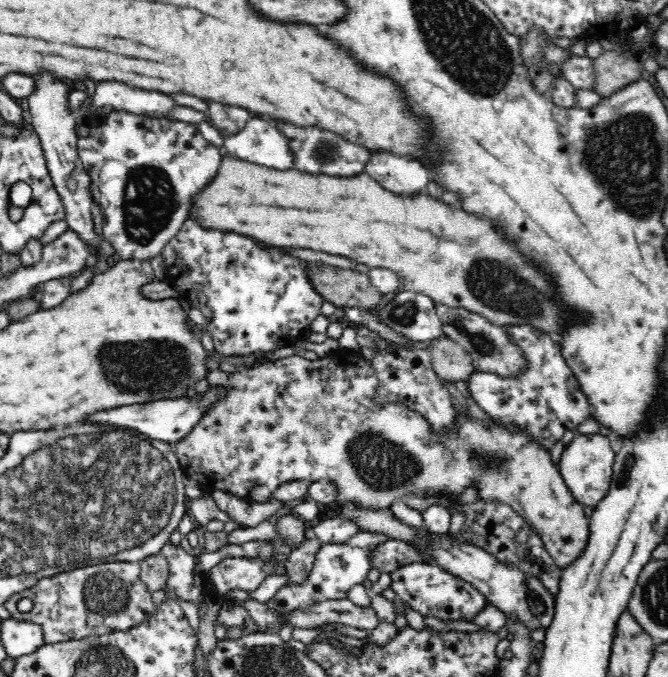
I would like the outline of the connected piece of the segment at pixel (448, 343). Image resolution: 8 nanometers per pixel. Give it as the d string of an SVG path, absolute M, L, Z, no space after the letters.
M445 335L430 339L426 351L432 368L444 381L466 381L470 372L475 370L470 354Z

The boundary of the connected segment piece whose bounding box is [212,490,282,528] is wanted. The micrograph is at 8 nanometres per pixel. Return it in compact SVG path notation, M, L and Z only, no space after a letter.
M221 490L212 491L218 508L236 524L244 528L256 528L264 521L269 522L270 516L276 514L282 506L281 502L258 503L245 500Z

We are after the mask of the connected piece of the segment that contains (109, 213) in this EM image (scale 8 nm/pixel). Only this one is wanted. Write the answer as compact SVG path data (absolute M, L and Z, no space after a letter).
M113 109L102 124L92 124L84 138L78 138L76 153L86 173L92 177L88 188L93 204L102 211L104 237L122 259L152 260L182 228L188 202L218 172L223 156L218 146L204 138L196 123Z

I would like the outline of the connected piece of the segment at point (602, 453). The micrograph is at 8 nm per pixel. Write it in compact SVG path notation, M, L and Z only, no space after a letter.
M577 433L573 441L565 447L559 472L578 502L594 508L607 497L613 483L616 455L608 437L596 433L589 435Z

